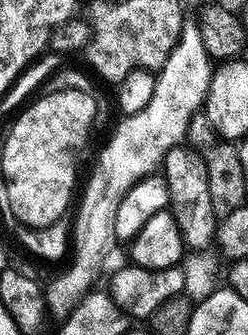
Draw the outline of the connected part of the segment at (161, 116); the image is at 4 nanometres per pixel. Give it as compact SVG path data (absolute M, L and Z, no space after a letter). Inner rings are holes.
M187 19L183 22L183 30L180 33L179 41L176 43L171 54L165 59L165 63L157 71L155 78L156 86L153 95L150 96L149 103L146 104L141 111L136 114L120 116L119 122L115 125L115 130L111 133L111 138L107 141L107 146L100 151L97 159L95 171L90 175L87 185L81 191L77 208L77 217L73 219L73 241L75 257L65 273L56 277L55 282L45 289L47 298L47 311L53 318L64 319L75 310L79 305L79 301L86 297L89 289L93 287L100 275L101 271L110 257L111 253L117 248L118 241L115 235L115 225L117 219L117 208L121 205L121 200L132 189L136 182L143 180L144 177L152 176L156 170L162 166L165 155L177 144L180 144L186 138L189 121L196 112L204 108L207 100L207 92L209 91L209 83L213 72L213 62L209 54L205 51L205 47L201 43L201 35L199 34L198 24L194 20Z

